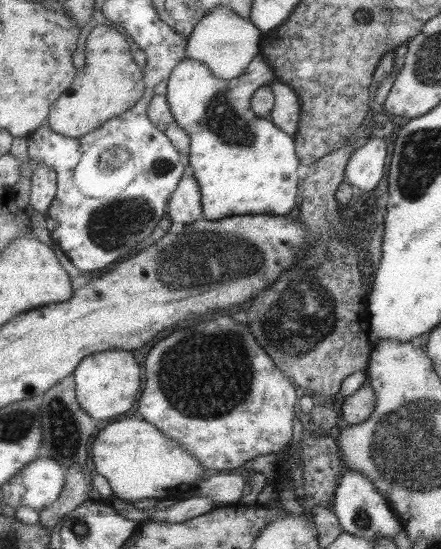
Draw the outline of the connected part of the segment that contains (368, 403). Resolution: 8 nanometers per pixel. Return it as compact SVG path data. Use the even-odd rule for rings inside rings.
M368 379L354 395L344 398L342 403L341 424L350 426L366 421L372 415L376 401L374 390L370 388Z

